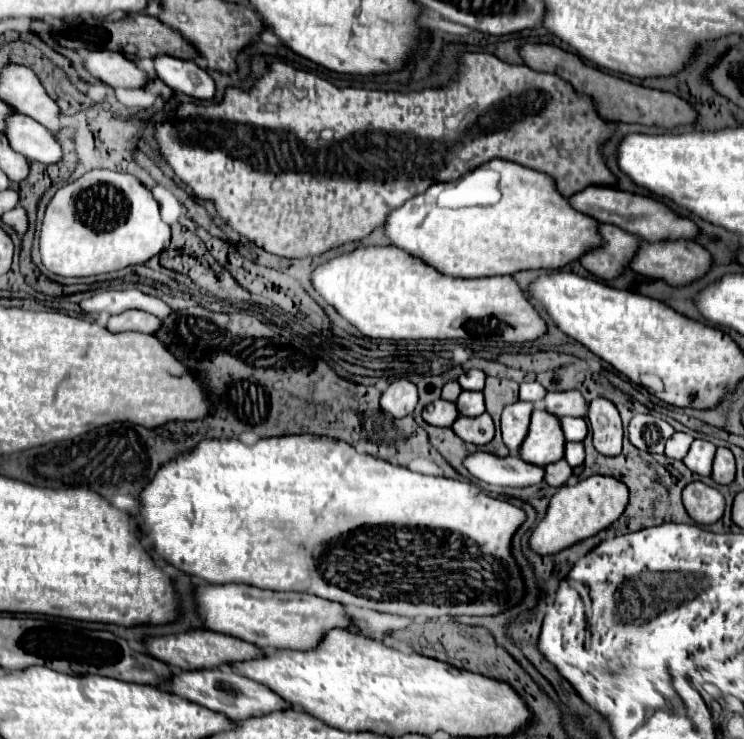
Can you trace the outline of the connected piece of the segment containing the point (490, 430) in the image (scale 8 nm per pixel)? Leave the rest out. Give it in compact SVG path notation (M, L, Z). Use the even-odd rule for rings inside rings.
M486 412L482 416L476 416L476 418L460 416L452 424L452 430L464 442L470 442L470 444L476 444L476 446L484 446L494 438L494 422L492 422L490 414L486 414Z

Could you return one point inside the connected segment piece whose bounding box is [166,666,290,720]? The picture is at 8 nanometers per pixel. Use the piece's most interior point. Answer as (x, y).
(223, 690)

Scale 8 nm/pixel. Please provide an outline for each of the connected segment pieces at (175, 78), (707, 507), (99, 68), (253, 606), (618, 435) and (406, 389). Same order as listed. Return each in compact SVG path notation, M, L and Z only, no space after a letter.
M158 56L154 58L154 66L158 78L164 80L174 92L196 100L212 100L216 96L216 84L212 76L192 60Z
M690 482L682 490L682 500L688 516L698 524L714 524L724 514L724 496L702 482Z
M92 52L86 66L96 78L112 88L144 88L150 80L144 70L118 52Z
M206 584L196 588L196 602L200 618L210 630L240 638L262 650L310 650L328 630L350 630L354 626L342 604L312 594L272 592L244 584Z
M594 398L588 418L594 432L594 448L604 456L618 456L622 452L624 430L616 406L606 398Z
M406 378L394 380L386 388L386 392L382 394L382 398L380 398L382 410L388 412L388 414L392 414L394 418L404 418L404 416L412 414L416 402L418 402L418 390Z

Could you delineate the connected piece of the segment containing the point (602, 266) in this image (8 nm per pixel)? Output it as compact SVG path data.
M600 224L600 236L604 244L590 250L580 262L594 276L614 280L630 266L630 258L634 258L634 250L638 250L638 238L612 224Z

